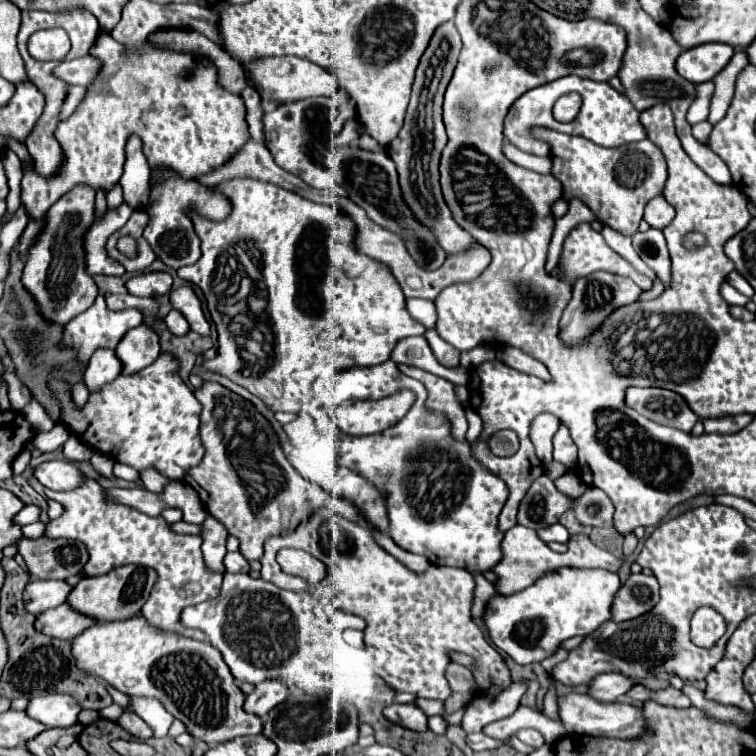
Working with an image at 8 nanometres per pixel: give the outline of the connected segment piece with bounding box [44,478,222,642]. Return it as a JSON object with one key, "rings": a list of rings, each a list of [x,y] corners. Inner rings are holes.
{"rings":[[[84,478],[84,484],[74,490],[44,490],[44,494],[64,506],[62,516],[46,524],[44,534],[50,538],[60,538],[64,534],[66,538],[76,538],[84,542],[84,546],[88,548],[90,558],[82,568],[80,576],[98,576],[130,562],[156,568],[158,582],[150,594],[150,600],[142,608],[142,616],[154,628],[176,632],[198,642],[208,642],[204,632],[184,628],[180,622],[180,614],[186,606],[218,598],[222,586],[220,574],[208,574],[208,570],[204,570],[200,536],[172,532],[170,524],[162,516],[152,518],[136,508],[112,500],[108,492],[92,478]]]}

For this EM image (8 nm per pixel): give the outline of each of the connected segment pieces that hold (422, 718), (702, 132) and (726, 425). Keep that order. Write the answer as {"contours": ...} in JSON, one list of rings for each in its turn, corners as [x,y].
{"contours":[[[[392,704],[384,710],[384,716],[390,722],[394,722],[402,728],[408,728],[408,730],[416,730],[416,732],[428,730],[426,714],[414,704]]],[[[700,122],[700,124],[692,126],[692,134],[694,134],[694,138],[696,138],[698,142],[702,142],[702,144],[708,140],[710,132],[712,132],[712,124],[710,124],[710,122]]],[[[720,416],[720,418],[704,418],[704,428],[706,432],[720,432],[720,434],[728,434],[728,432],[736,432],[734,420],[732,416]]]]}

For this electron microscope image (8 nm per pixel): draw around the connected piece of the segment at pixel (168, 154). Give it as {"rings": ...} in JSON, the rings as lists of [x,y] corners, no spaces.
{"rings":[[[108,32],[100,34],[90,54],[100,58],[104,68],[88,88],[78,110],[58,126],[58,142],[66,152],[64,170],[56,178],[46,180],[34,168],[24,172],[22,202],[30,220],[40,218],[62,194],[80,182],[90,184],[94,190],[110,190],[122,176],[124,146],[130,134],[142,138],[148,164],[174,168],[186,180],[224,164],[246,142],[248,124],[244,120],[244,102],[240,96],[220,90],[216,70],[212,70],[210,62],[198,60],[192,54],[152,50],[152,46],[146,46],[140,54],[124,54],[124,46]]]}

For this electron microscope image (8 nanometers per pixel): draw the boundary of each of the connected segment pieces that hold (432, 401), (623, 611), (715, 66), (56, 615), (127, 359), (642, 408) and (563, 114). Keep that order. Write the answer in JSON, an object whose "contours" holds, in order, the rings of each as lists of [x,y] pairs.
{"contours":[[[[400,364],[398,370],[406,376],[412,376],[416,380],[420,380],[426,390],[428,390],[428,400],[426,400],[426,408],[434,410],[434,412],[442,412],[446,414],[450,428],[452,428],[452,436],[460,442],[466,442],[466,430],[468,430],[468,422],[464,416],[464,408],[456,402],[456,394],[452,390],[452,382],[434,376],[430,372],[424,372],[420,368],[412,368],[406,364]]],[[[642,572],[630,574],[612,602],[612,620],[624,622],[638,618],[640,614],[652,610],[658,598],[658,582],[654,576],[646,576]]],[[[700,44],[684,50],[676,60],[676,72],[688,82],[702,84],[712,80],[732,58],[734,48],[728,44]]],[[[62,604],[56,608],[50,608],[36,616],[34,628],[50,638],[60,640],[72,640],[76,634],[82,634],[88,626],[92,626],[92,618],[84,618],[82,614],[76,614],[70,610],[70,606]]],[[[138,326],[128,331],[116,348],[116,356],[122,362],[122,376],[136,374],[138,370],[150,366],[160,354],[160,338],[146,326]]],[[[628,388],[626,404],[638,414],[670,428],[686,430],[700,420],[680,394],[664,388]]],[[[569,93],[560,97],[553,107],[553,115],[559,122],[570,122],[578,114],[582,104],[579,94]]]]}

